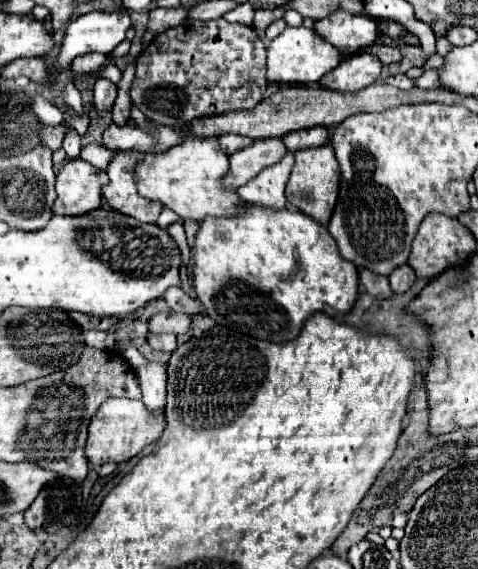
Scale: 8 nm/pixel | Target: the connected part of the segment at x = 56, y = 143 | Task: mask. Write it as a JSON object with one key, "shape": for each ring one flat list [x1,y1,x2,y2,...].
{"shape":[[65,124,55,127,43,125,42,131,40,132,40,139,43,144,48,146,52,151,58,150,62,148,62,142,67,128,69,128,69,126,65,126]]}

